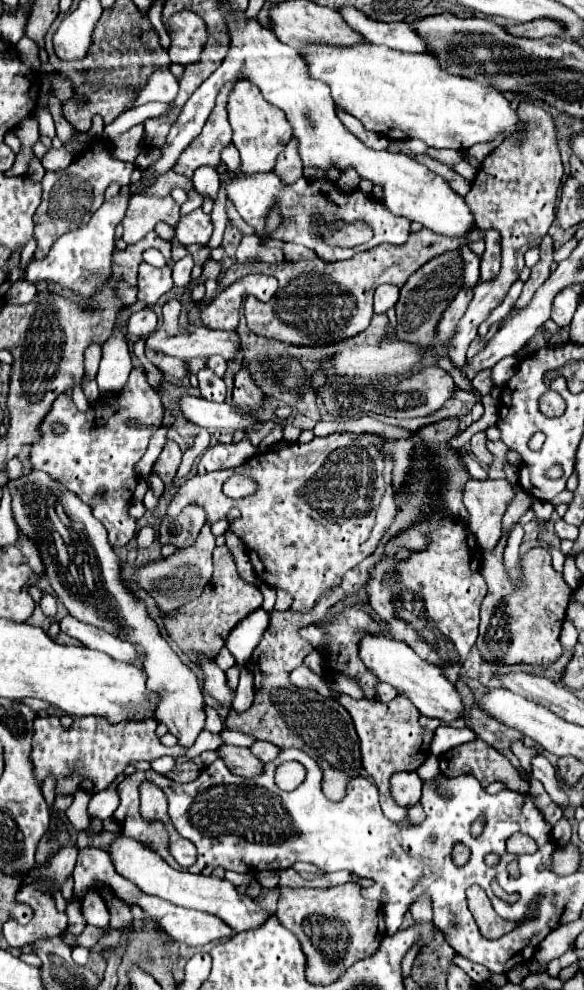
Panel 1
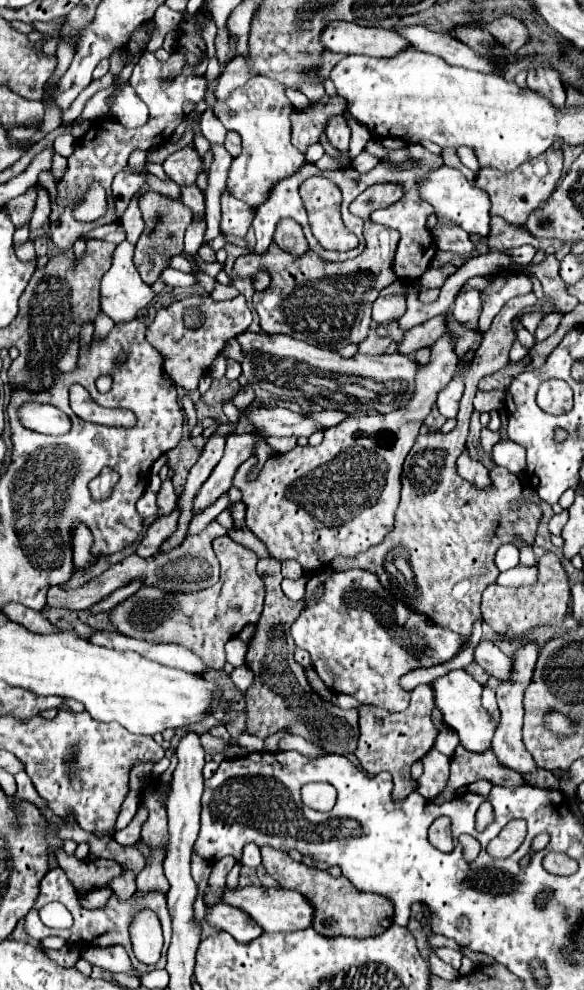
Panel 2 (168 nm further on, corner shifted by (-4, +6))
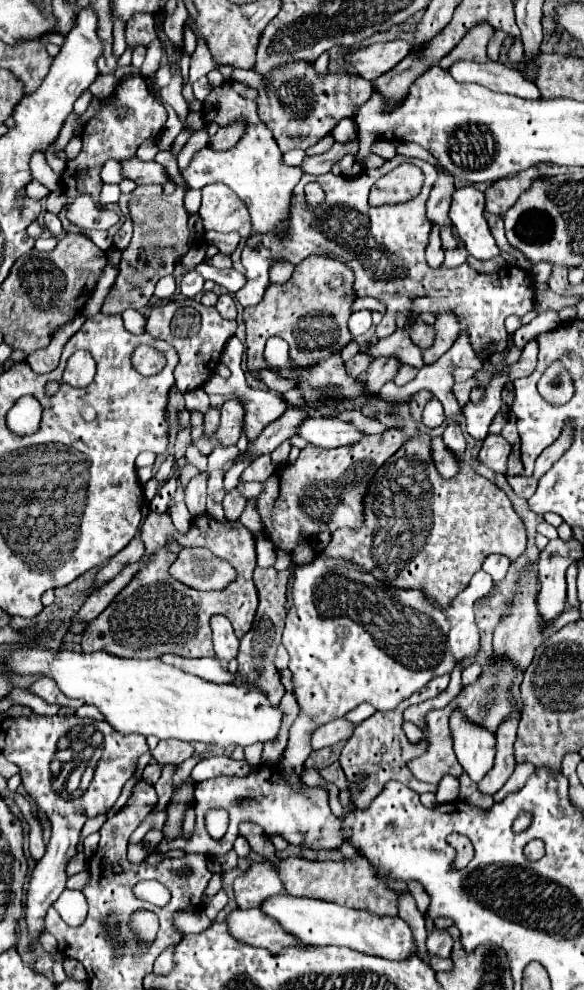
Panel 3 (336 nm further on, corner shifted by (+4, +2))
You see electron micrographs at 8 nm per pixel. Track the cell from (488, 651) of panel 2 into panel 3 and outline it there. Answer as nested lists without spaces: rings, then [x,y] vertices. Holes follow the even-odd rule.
[[[320,553],[314,561],[296,565],[292,583],[292,607],[286,613],[282,643],[286,645],[286,651],[290,655],[288,669],[292,671],[292,685],[300,705],[300,715],[290,727],[284,759],[278,767],[286,783],[294,791],[300,791],[304,787],[302,771],[308,755],[312,753],[312,733],[318,727],[344,717],[360,703],[370,703],[378,711],[390,711],[402,699],[410,697],[414,691],[424,687],[428,681],[452,673],[458,661],[476,653],[480,637],[478,627],[474,623],[472,605],[476,599],[488,593],[490,587],[490,575],[480,569],[472,577],[470,585],[460,595],[456,595],[448,607],[442,607],[424,591],[384,585],[374,575],[364,571],[358,563],[346,561],[342,557],[326,557]]]

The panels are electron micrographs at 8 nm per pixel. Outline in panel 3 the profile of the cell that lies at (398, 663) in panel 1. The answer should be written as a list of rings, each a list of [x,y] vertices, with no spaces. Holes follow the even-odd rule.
[[[454,711],[450,719],[450,729],[454,735],[454,751],[458,763],[464,767],[472,781],[482,781],[484,775],[494,767],[494,735],[482,727],[474,727],[474,723],[466,723],[458,711]]]

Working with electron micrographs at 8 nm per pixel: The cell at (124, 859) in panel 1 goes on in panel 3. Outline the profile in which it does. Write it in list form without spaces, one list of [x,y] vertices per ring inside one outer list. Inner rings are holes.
[[[276,895],[262,905],[262,911],[282,923],[286,931],[298,935],[298,939],[310,945],[336,945],[350,947],[364,955],[376,955],[390,961],[402,961],[418,955],[418,947],[414,943],[412,931],[406,921],[400,917],[382,917],[372,911],[350,909],[336,903],[308,899],[308,897],[292,897],[292,895]]]

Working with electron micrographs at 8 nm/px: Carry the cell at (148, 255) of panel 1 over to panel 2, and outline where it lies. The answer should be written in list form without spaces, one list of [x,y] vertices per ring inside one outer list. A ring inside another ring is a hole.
[[[174,255],[170,257],[170,267],[172,269],[178,269],[178,271],[184,271],[184,273],[190,273],[190,271],[200,271],[200,267],[196,263],[190,263],[186,257],[180,257],[180,255]]]

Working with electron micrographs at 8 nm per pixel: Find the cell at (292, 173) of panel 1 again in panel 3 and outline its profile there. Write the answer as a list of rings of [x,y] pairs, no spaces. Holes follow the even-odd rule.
[[[294,61],[262,75],[264,85],[258,89],[258,117],[272,129],[282,153],[290,149],[308,149],[326,137],[340,119],[354,117],[358,107],[372,95],[372,83],[340,67],[318,73],[308,61]]]

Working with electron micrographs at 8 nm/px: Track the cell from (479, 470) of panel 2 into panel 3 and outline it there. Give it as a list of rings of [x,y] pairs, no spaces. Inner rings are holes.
[[[432,439],[432,461],[438,469],[438,473],[444,477],[444,479],[450,479],[454,477],[460,467],[454,463],[454,455],[450,455],[450,451],[446,451],[446,447],[442,447],[442,439]]]

